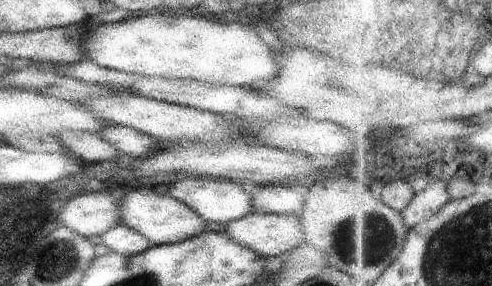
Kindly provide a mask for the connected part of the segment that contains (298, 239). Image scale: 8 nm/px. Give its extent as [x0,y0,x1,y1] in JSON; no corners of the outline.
[225,212,307,258]

